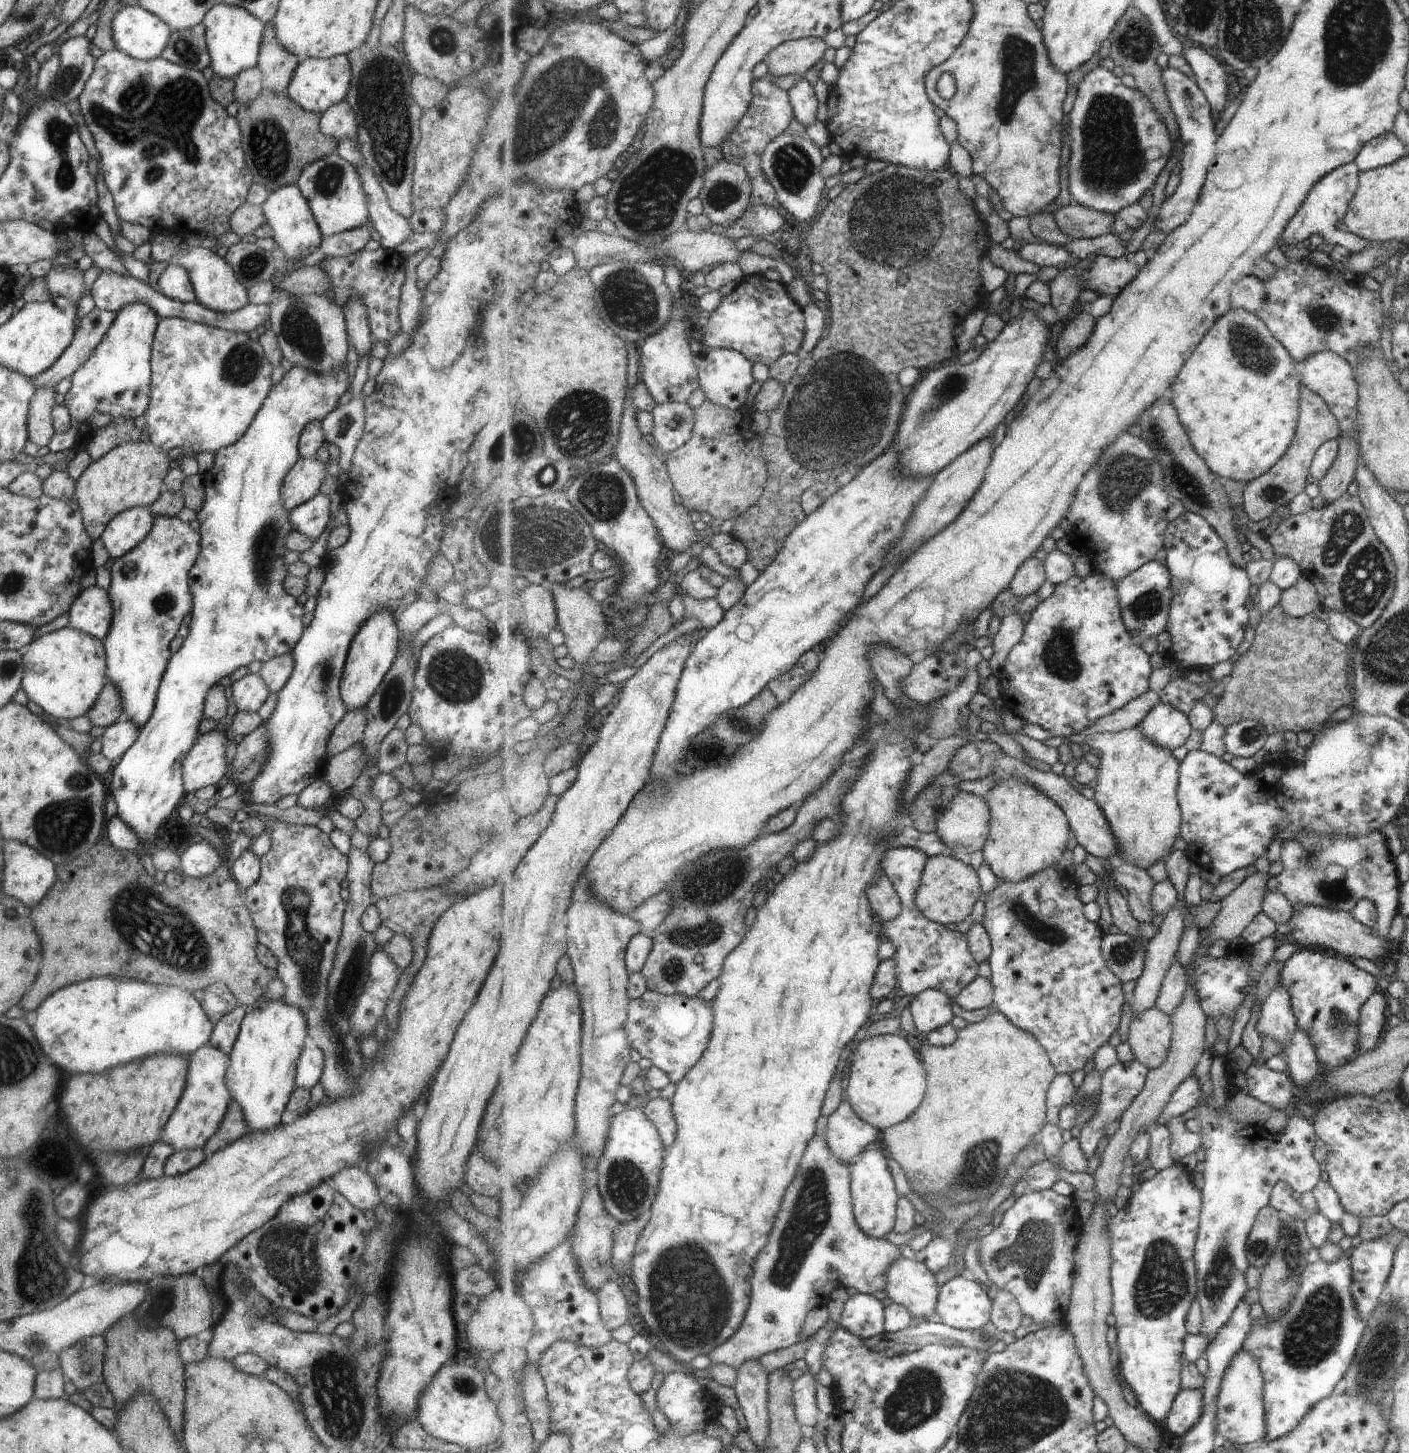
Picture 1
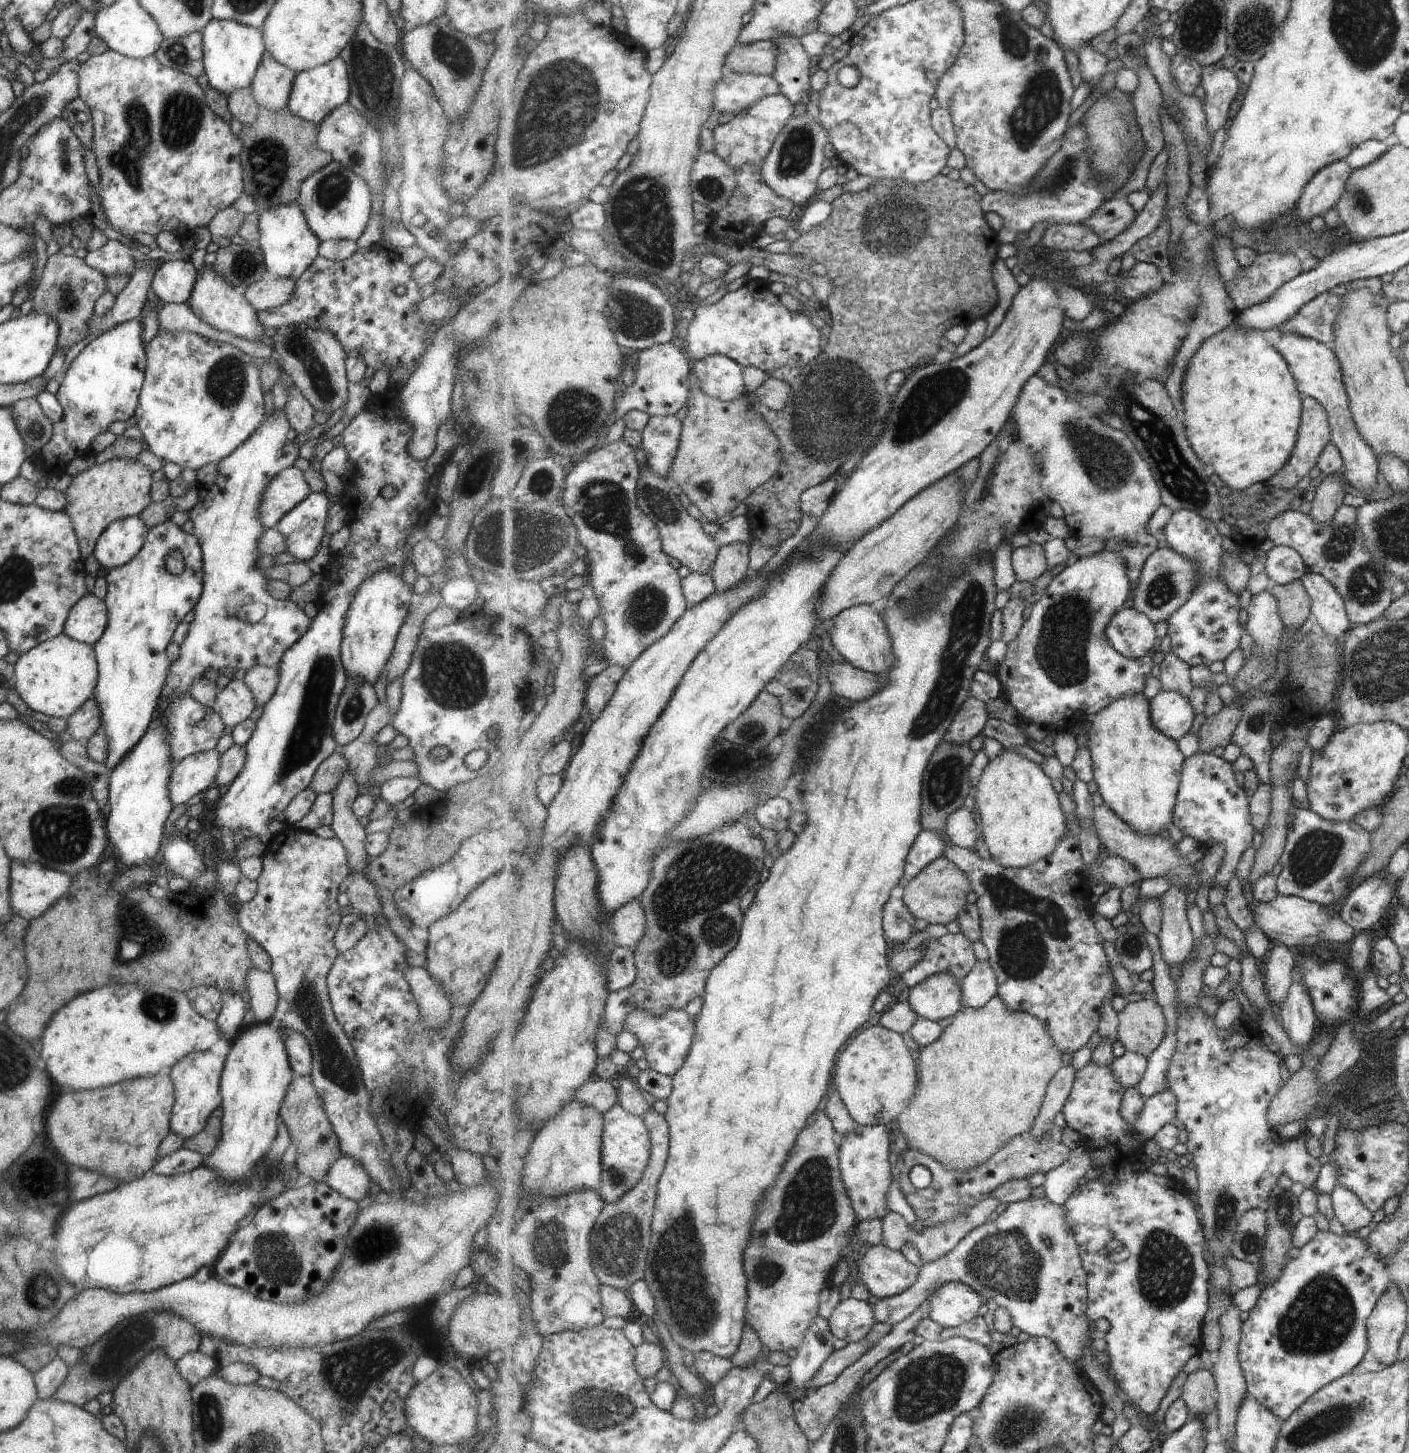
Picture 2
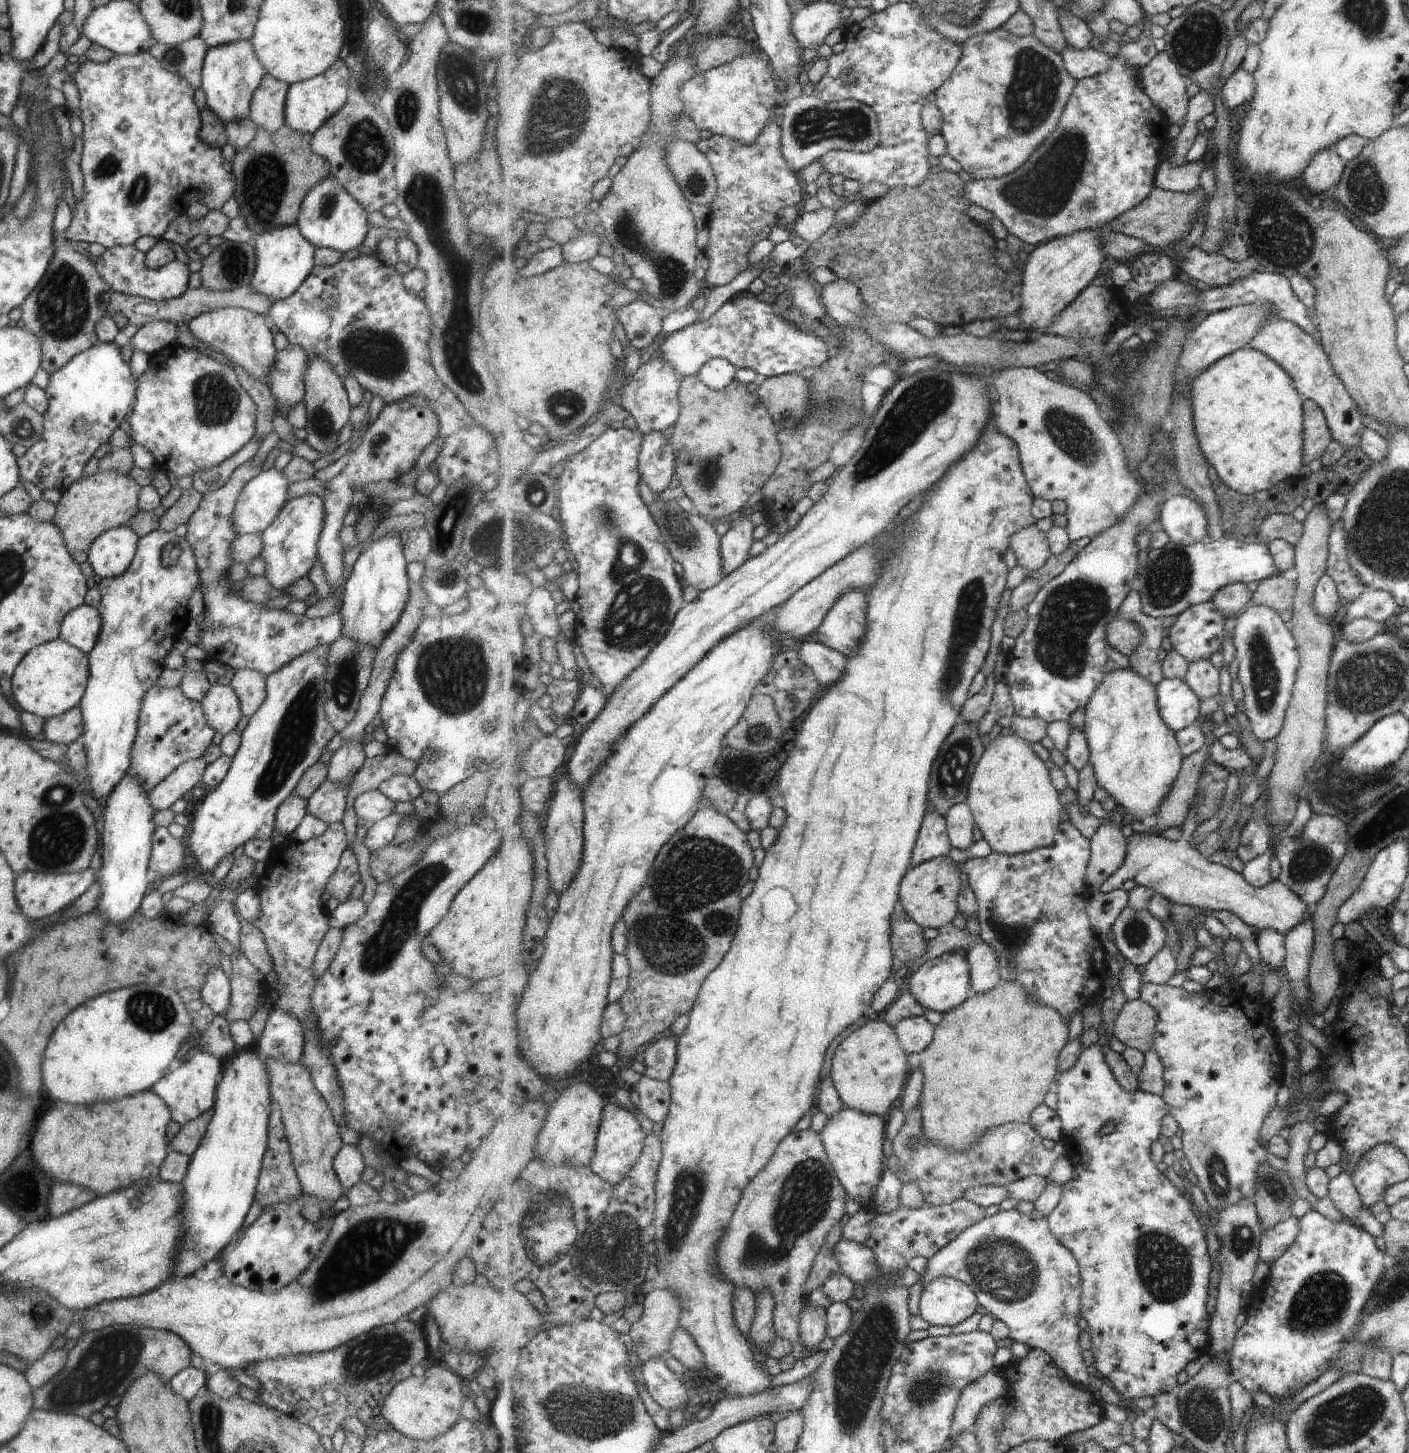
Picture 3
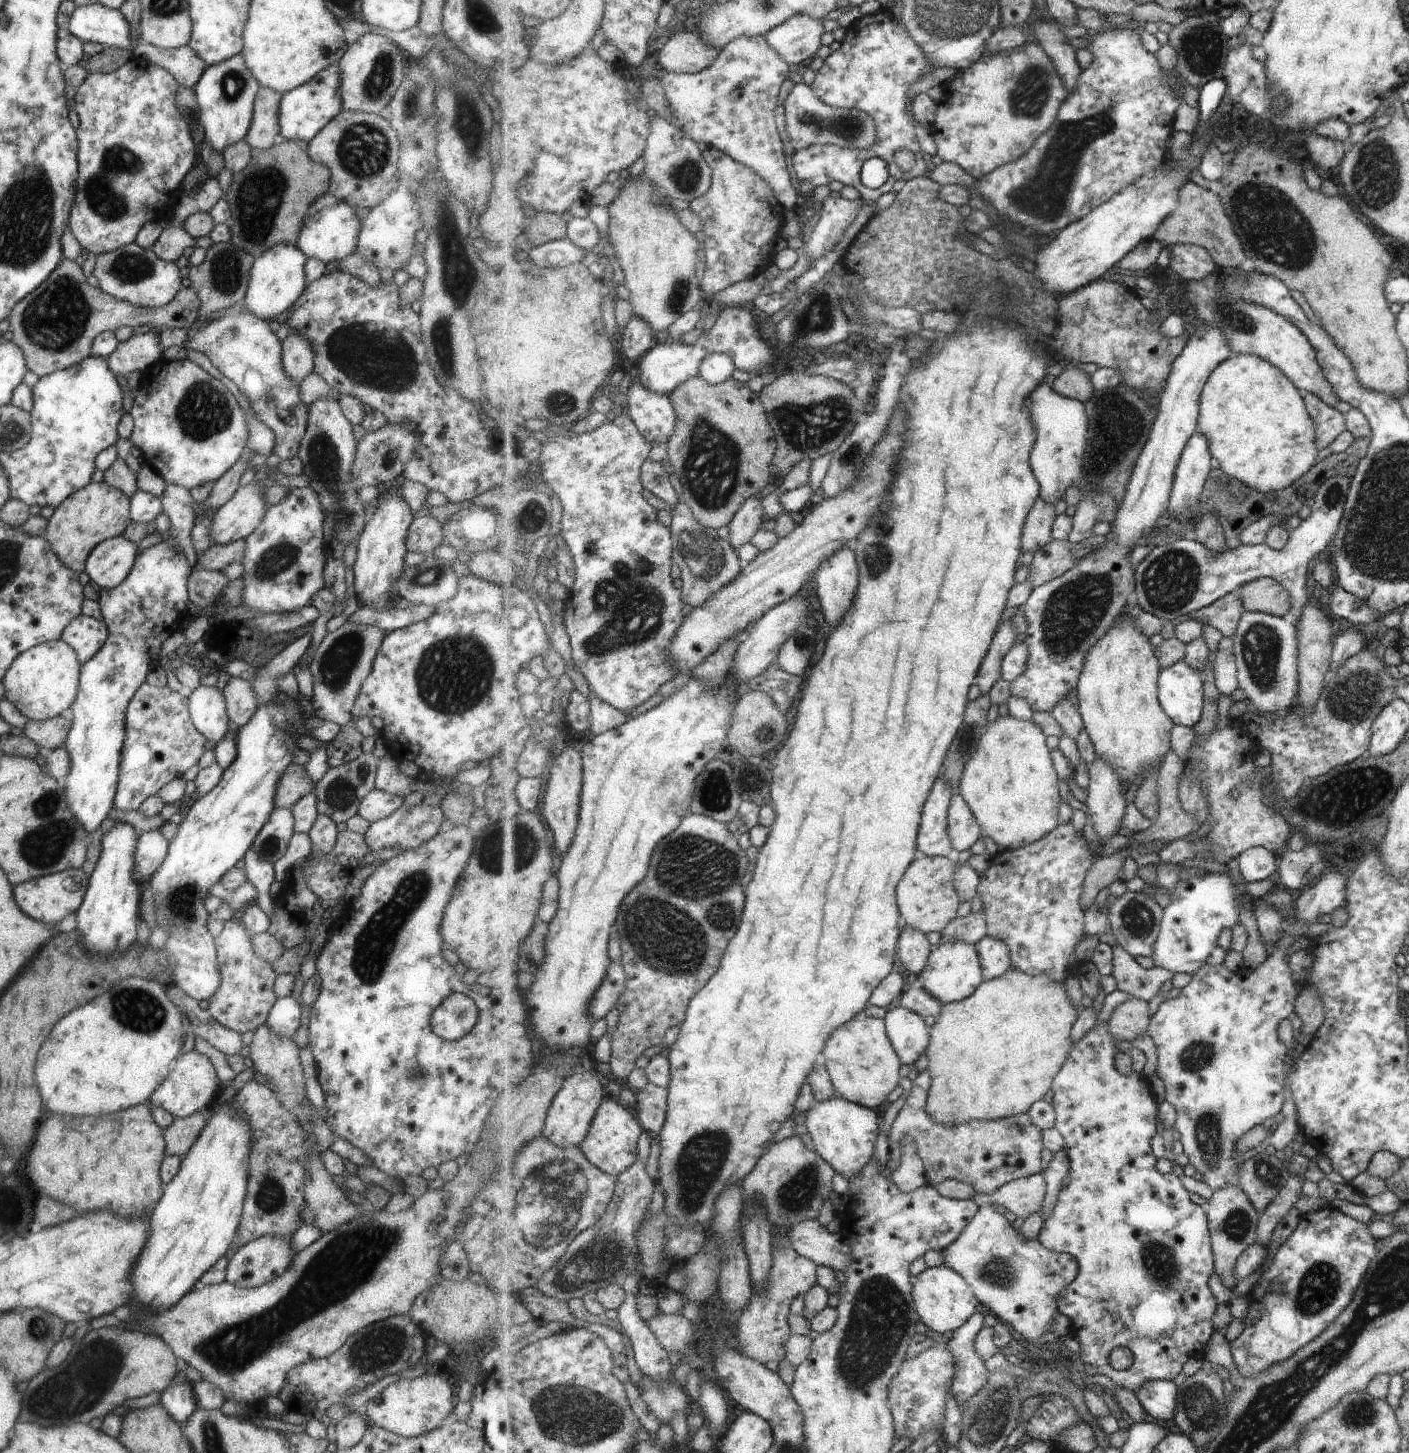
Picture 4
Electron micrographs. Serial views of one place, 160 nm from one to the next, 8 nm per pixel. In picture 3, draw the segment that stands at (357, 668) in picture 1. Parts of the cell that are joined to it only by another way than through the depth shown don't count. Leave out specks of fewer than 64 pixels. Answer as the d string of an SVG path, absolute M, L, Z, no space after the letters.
M397 536L379 538L356 558L342 588L338 612L341 615L341 637L350 638L358 645L377 647L397 622L408 599L409 585L402 546L401 538Z

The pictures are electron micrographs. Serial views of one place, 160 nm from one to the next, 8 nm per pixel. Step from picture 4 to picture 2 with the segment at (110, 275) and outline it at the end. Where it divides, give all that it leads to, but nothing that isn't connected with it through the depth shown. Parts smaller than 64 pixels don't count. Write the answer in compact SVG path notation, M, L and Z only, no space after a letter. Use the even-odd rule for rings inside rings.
M109 239L100 248L94 251L87 251L83 262L103 273L104 276L110 274L123 274L132 272L135 260L131 258L131 249L117 240ZM190 260L163 261L154 272L149 290L164 303L185 303L196 277Z

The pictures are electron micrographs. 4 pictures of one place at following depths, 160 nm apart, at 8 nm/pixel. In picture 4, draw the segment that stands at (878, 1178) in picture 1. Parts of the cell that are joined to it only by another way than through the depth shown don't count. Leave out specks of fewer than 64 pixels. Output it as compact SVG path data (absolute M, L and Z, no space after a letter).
M838 1094L831 1100L813 1102L811 1108L806 1112L805 1128L815 1146L815 1151L833 1169L849 1180L871 1162L875 1154L875 1142L879 1136L879 1116L871 1108L850 1102Z

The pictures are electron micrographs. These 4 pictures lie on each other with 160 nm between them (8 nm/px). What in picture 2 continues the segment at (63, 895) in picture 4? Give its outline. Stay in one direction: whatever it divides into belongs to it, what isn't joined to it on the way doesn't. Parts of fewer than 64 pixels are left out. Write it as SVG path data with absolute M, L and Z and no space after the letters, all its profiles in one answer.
M11 861L9 869L9 904L13 914L19 914L25 920L43 914L57 898L70 886L71 877L53 869L43 868L39 863Z

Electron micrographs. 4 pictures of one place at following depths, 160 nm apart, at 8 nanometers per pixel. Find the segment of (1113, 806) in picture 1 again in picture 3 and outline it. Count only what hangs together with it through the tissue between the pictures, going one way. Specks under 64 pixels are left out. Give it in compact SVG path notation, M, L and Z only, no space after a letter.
M1133 668L1116 670L1104 678L1085 709L1083 731L1090 746L1090 763L1098 783L1115 800L1124 818L1141 821L1156 816L1180 776L1185 757L1176 732L1161 718L1157 687Z

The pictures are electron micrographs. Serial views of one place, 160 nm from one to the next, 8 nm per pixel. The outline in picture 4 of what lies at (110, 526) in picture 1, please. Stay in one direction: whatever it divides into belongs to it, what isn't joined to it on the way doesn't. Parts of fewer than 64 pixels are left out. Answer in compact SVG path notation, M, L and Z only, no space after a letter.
M122 534L106 538L98 542L87 555L84 562L84 571L90 578L90 583L97 589L110 589L120 584L132 567L135 555L137 553L137 544L128 541Z

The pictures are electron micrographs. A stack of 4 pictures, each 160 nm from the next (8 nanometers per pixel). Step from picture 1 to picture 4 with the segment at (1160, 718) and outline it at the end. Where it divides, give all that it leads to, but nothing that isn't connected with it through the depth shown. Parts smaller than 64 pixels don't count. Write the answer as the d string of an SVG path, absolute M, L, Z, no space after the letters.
M1184 660L1161 670L1159 697L1177 725L1195 728L1203 716L1203 676Z

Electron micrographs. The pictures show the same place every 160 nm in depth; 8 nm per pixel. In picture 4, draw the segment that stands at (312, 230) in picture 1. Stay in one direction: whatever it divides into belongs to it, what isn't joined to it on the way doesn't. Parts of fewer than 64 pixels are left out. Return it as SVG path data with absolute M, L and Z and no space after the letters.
M275 244L269 250L265 250L259 258L254 258L249 272L248 286L243 296L247 313L269 322L273 316L287 311L305 290L306 282L303 274L305 260L305 256L291 244Z

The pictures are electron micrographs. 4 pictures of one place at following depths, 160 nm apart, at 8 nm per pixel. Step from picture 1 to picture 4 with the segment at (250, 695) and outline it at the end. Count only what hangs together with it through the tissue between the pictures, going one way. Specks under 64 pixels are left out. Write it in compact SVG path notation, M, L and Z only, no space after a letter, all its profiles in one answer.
M199 685L186 694L189 716L199 734L215 743L229 735L229 717L222 691L215 685Z

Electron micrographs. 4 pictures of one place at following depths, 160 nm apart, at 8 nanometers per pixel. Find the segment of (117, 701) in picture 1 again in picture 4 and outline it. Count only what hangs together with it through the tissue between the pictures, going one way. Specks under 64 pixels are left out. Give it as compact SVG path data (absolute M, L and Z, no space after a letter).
M57 715L42 721L27 720L22 731L23 735L40 746L43 753L48 753L64 744L70 726L71 720Z

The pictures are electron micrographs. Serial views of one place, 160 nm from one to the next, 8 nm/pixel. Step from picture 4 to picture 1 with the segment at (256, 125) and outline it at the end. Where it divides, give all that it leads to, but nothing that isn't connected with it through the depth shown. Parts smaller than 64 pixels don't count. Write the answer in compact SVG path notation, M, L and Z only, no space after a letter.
M273 23L264 24L256 64L262 72L262 88L285 93L299 59L277 42Z

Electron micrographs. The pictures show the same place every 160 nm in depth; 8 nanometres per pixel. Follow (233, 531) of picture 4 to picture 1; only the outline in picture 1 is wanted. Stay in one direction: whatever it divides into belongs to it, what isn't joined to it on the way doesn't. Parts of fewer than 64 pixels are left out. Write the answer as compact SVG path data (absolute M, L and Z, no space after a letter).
M299 459L288 470L281 487L282 505L290 511L315 496L324 481L325 463L313 459Z

